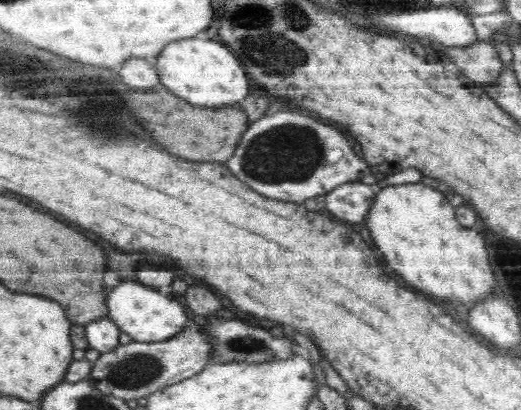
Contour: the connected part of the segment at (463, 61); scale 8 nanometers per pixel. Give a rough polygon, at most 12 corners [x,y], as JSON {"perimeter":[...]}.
{"perimeter":[[487,39],[466,47],[431,47],[459,66],[476,86],[500,79],[504,64]]}

